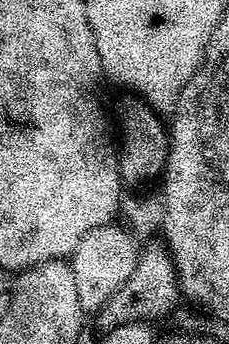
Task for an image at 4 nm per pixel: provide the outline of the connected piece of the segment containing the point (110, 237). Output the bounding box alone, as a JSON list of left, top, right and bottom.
[71,222,139,313]

